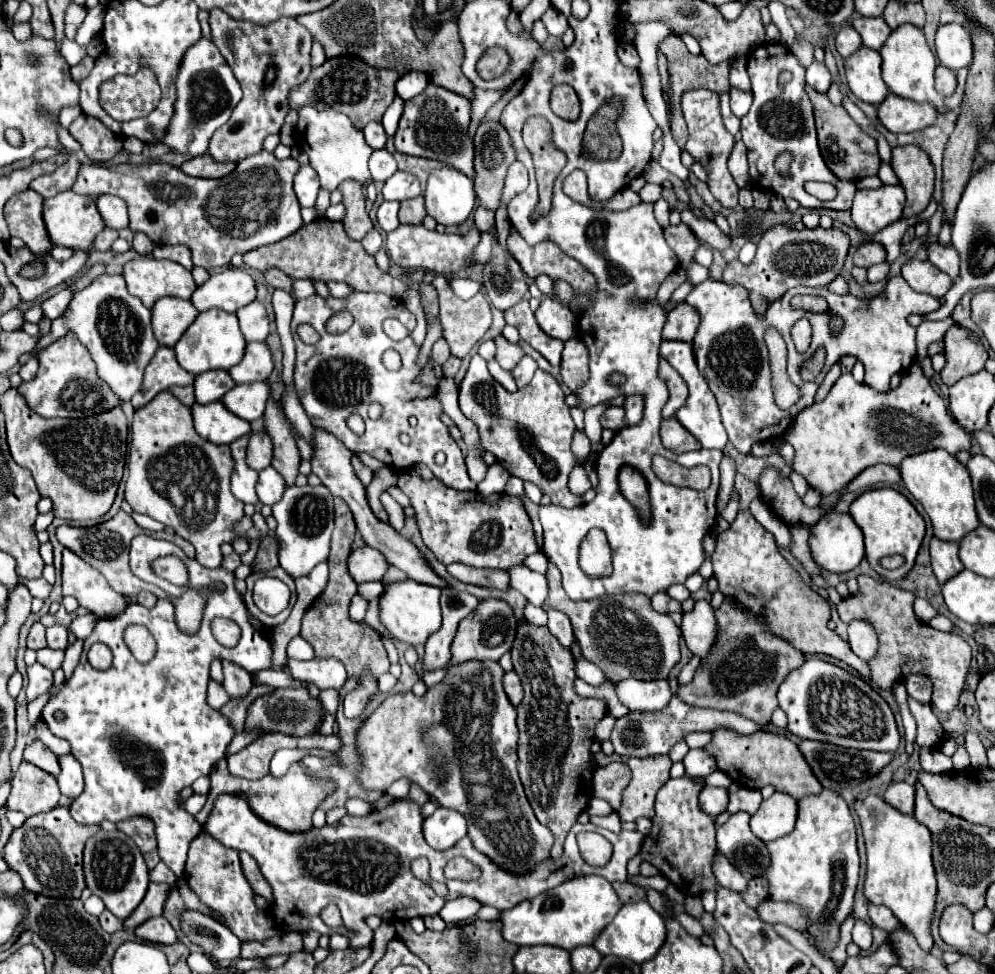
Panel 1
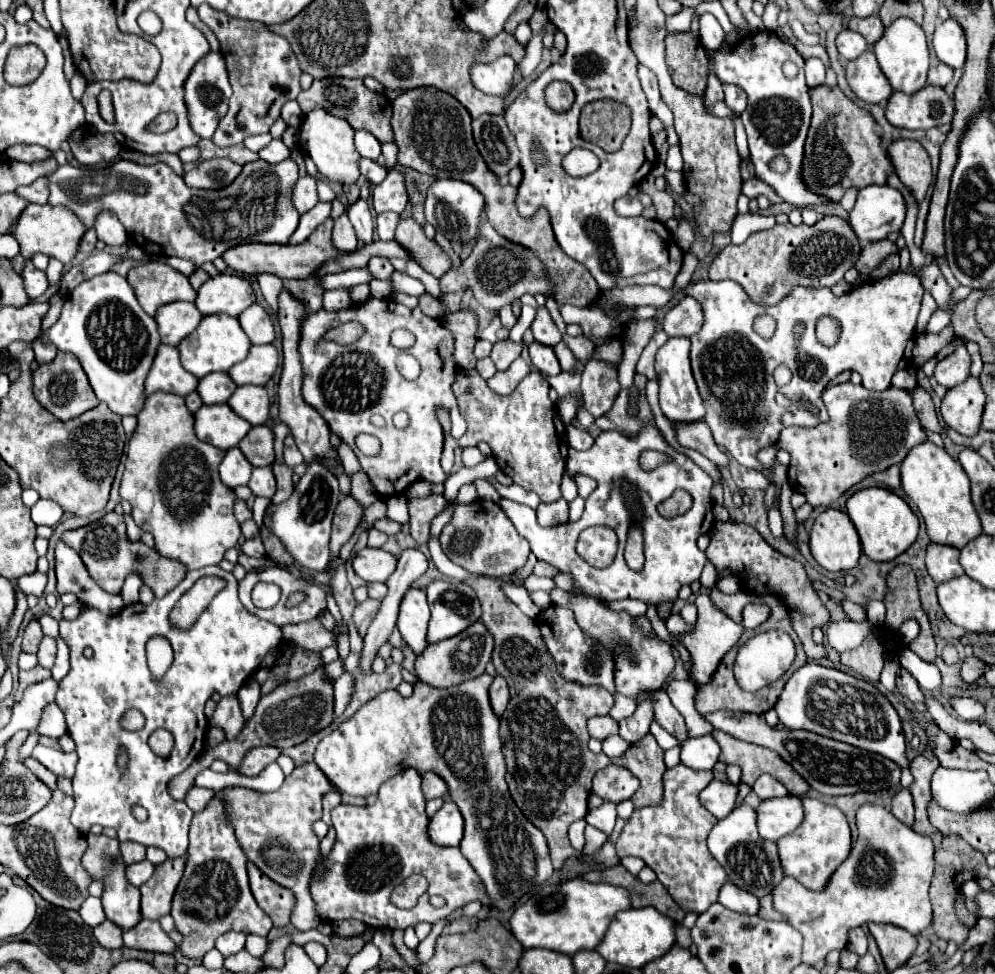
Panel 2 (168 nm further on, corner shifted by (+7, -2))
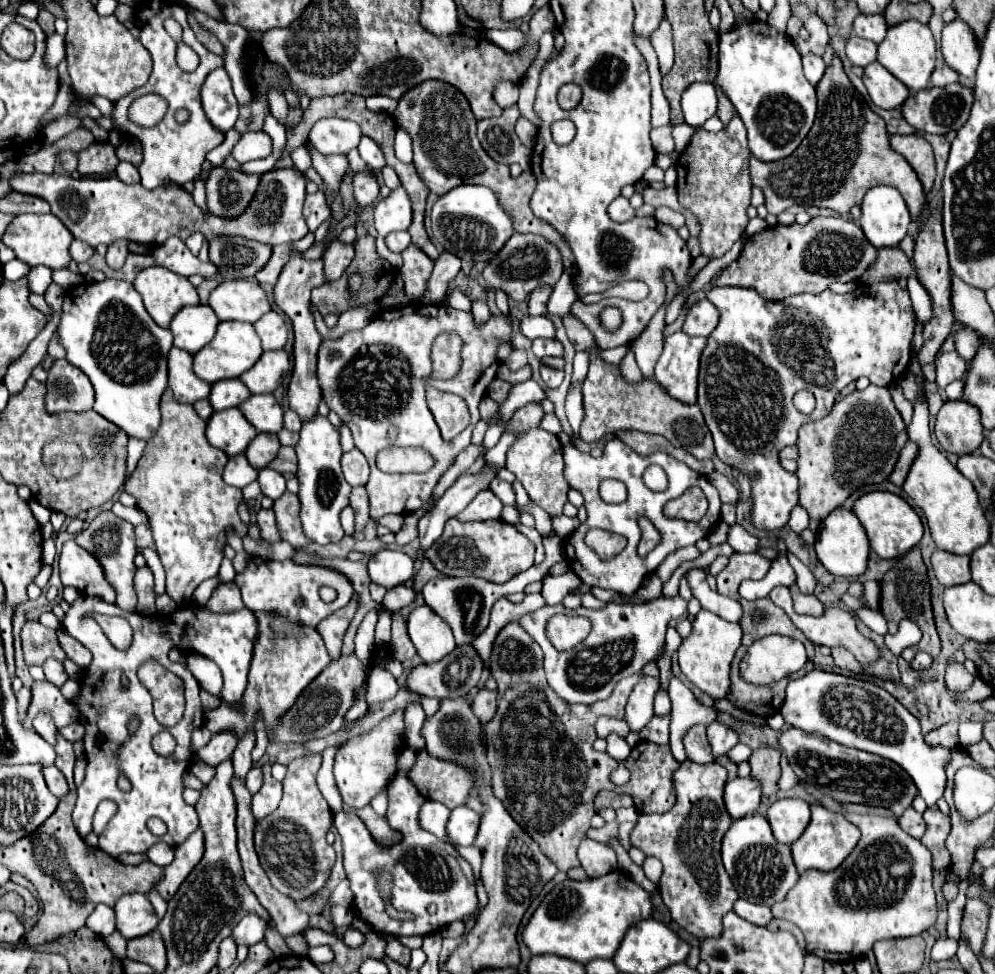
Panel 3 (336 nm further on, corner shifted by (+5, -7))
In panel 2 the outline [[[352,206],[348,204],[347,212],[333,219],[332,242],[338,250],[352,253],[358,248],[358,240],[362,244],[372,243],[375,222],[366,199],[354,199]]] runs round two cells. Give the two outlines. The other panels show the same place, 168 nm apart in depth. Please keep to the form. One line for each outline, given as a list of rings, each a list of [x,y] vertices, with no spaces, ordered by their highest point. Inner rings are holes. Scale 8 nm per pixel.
[[[360,198],[352,201],[354,204],[347,206],[348,219],[355,230],[357,240],[365,245],[370,244],[373,241],[375,222],[372,220],[367,201]]]
[[[347,212],[333,219],[332,242],[338,250],[346,251],[346,253],[357,250],[358,240]]]

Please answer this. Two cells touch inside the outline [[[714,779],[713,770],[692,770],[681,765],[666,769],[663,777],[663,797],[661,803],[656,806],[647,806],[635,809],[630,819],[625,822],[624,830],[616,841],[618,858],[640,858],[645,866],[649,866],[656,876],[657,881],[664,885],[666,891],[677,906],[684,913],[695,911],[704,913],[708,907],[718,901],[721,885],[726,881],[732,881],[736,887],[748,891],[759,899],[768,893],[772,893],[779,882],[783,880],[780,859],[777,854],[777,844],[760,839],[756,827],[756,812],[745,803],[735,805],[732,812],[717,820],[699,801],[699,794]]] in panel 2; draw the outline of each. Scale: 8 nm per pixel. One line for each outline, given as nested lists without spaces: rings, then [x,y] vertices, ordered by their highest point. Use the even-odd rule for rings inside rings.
[[[681,763],[666,769],[661,803],[635,809],[616,841],[618,858],[634,857],[644,861],[645,866],[656,872],[657,881],[664,885],[684,913],[704,913],[718,901],[721,885],[729,881],[726,870],[707,848],[708,833],[718,820],[699,801],[700,791],[712,779],[713,770],[692,770]]]
[[[745,803],[735,805],[732,812],[716,822],[708,833],[707,848],[716,861],[726,870],[729,881],[736,887],[748,891],[759,899],[772,893],[779,882],[783,880],[780,859],[777,854],[777,844],[760,839],[756,827],[756,812]]]

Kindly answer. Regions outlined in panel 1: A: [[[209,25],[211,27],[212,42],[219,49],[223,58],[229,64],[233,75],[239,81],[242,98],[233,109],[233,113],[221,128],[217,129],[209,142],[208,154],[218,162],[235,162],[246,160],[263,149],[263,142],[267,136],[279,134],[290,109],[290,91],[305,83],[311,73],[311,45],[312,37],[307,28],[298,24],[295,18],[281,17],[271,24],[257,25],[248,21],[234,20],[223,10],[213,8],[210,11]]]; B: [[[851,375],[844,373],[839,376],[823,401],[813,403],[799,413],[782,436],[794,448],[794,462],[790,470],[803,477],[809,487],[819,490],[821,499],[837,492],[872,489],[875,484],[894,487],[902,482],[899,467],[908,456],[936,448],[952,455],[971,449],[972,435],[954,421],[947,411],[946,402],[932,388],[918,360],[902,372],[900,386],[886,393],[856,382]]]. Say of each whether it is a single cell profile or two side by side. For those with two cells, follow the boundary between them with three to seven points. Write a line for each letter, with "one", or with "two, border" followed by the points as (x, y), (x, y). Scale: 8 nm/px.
A: one
B: two, border (898, 467), (880, 462), (869, 465), (846, 486), (845, 490)

